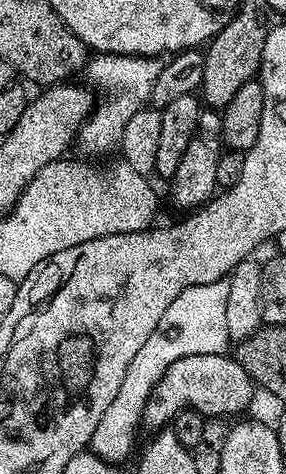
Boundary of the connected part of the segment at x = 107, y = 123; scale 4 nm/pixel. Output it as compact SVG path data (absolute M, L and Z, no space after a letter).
M93 54L86 64L86 76L88 75L89 79L87 82L97 92L104 91L104 96L101 99L99 96L98 102L93 106L92 114L80 126L78 147L88 155L115 152L122 137L122 129L126 129L126 121L130 121L130 117L134 117L134 113L141 111L151 100L152 90L164 65L165 60L160 57Z

